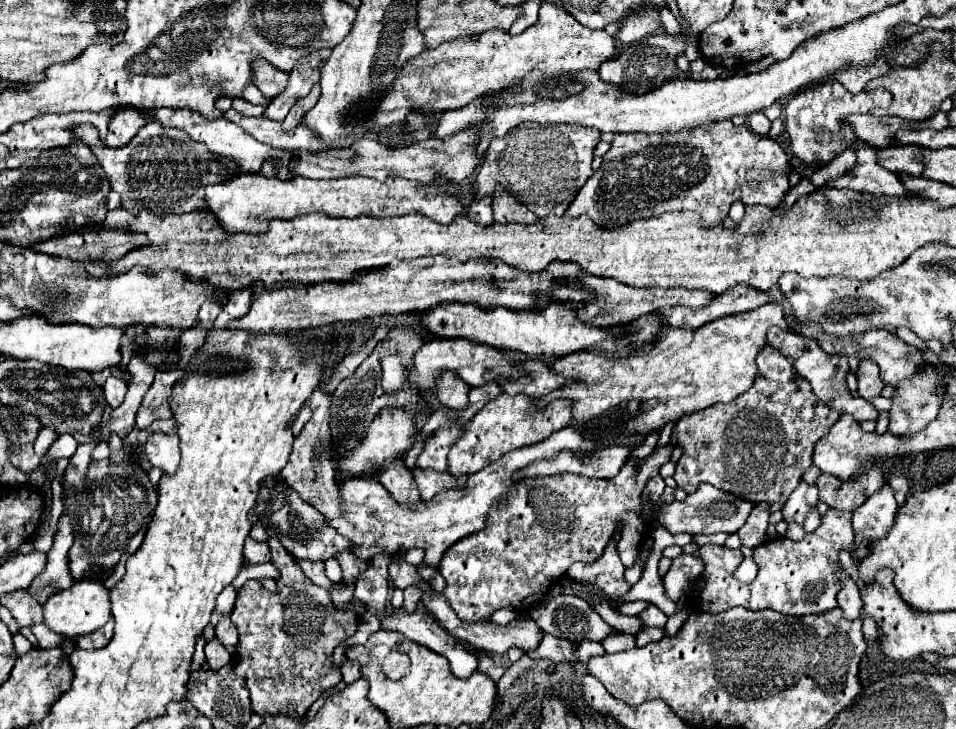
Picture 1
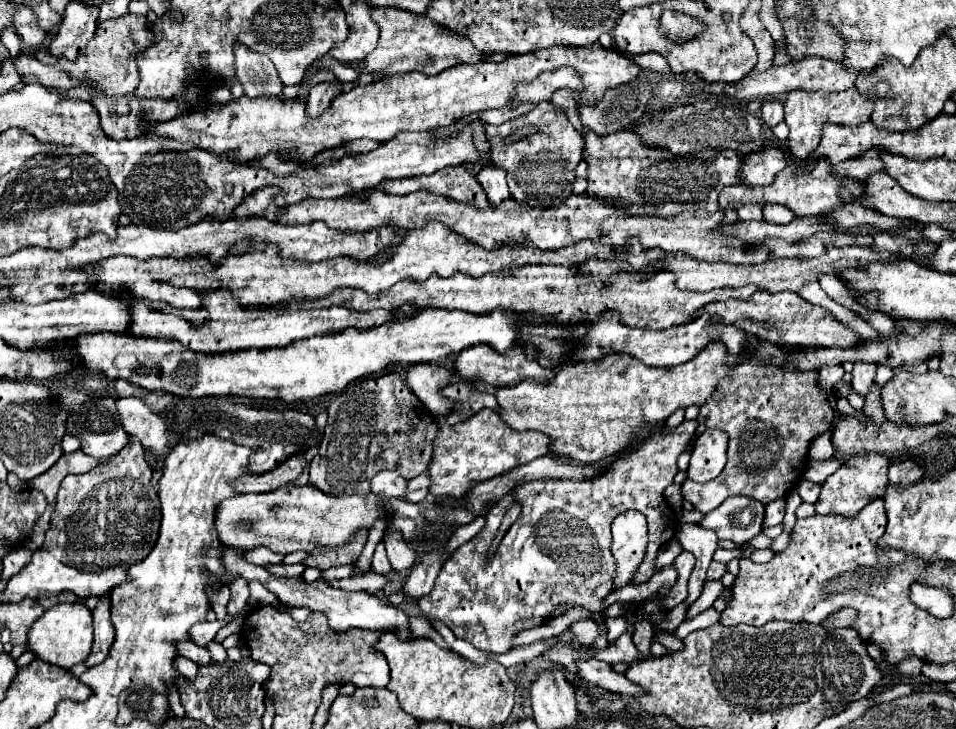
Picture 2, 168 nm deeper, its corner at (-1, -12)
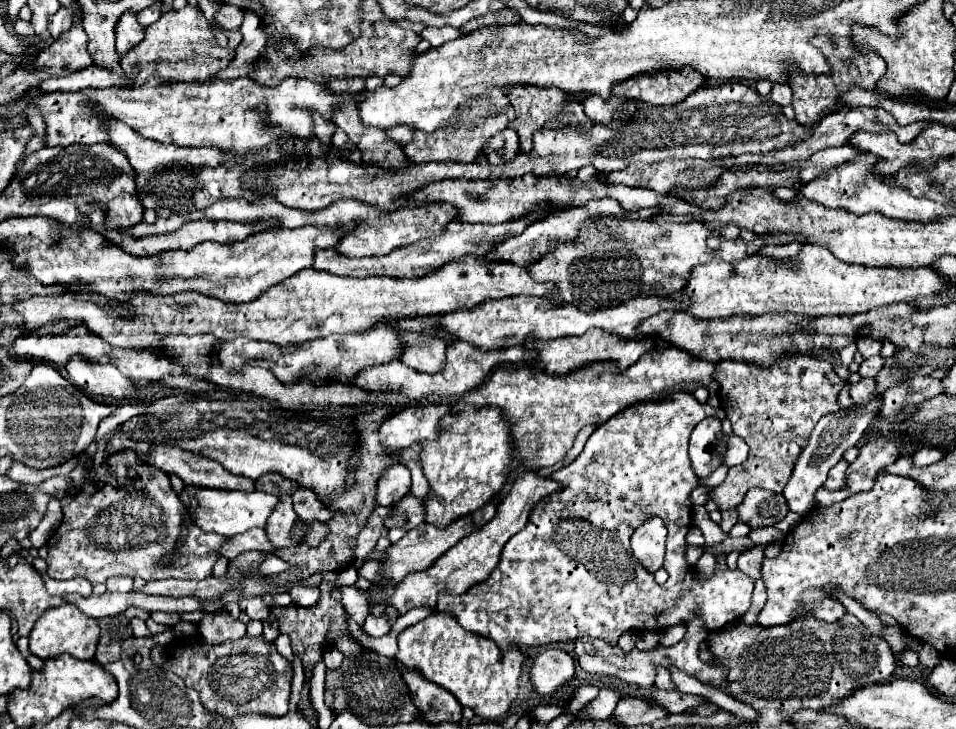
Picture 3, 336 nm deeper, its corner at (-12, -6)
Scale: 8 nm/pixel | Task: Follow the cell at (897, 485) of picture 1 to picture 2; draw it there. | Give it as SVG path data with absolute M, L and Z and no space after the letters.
M913 461L895 463L889 467L889 485L909 487L909 485L917 483L921 477L923 477L923 471Z

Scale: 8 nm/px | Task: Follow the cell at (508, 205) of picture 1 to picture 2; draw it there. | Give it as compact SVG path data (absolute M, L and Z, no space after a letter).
M487 165L479 171L477 175L477 181L481 183L487 199L491 205L495 203L503 203L503 199L511 197L509 189L507 189L507 181L505 181L505 171L503 169L497 169L493 165Z

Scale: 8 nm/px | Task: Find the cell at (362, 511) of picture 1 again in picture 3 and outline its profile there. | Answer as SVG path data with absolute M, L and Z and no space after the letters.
M186 487L180 493L180 499L186 507L190 507L190 493L198 497L198 505L194 507L194 523L202 527L204 533L218 533L224 537L232 537L244 533L252 527L264 527L268 515L276 507L276 495L264 491L224 491L224 489L208 489L208 487Z

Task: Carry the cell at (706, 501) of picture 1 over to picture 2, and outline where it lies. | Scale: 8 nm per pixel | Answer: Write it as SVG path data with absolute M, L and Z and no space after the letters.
M729 497L725 499L717 509L709 511L707 515L703 515L703 521L699 523L705 529L711 529L717 533L719 539L731 539L737 545L743 545L745 541L753 539L763 525L763 505L755 499L749 497Z

